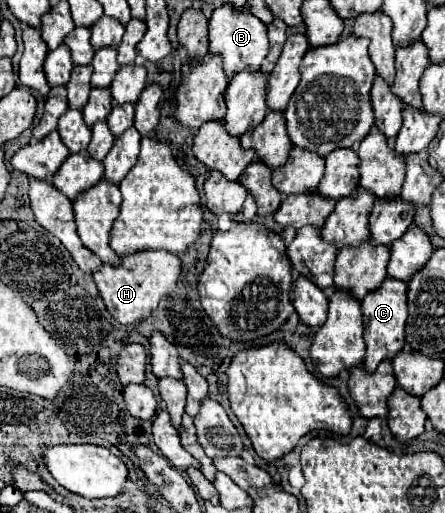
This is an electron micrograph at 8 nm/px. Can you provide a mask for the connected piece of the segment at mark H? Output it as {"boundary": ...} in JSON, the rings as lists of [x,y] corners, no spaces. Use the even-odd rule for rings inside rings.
{"boundary":[[[139,250],[135,254],[119,256],[119,260],[119,266],[103,264],[99,272],[93,274],[93,282],[99,288],[111,316],[127,326],[139,322],[143,316],[149,316],[159,300],[175,288],[181,274],[181,262],[175,254],[163,250]]]}

